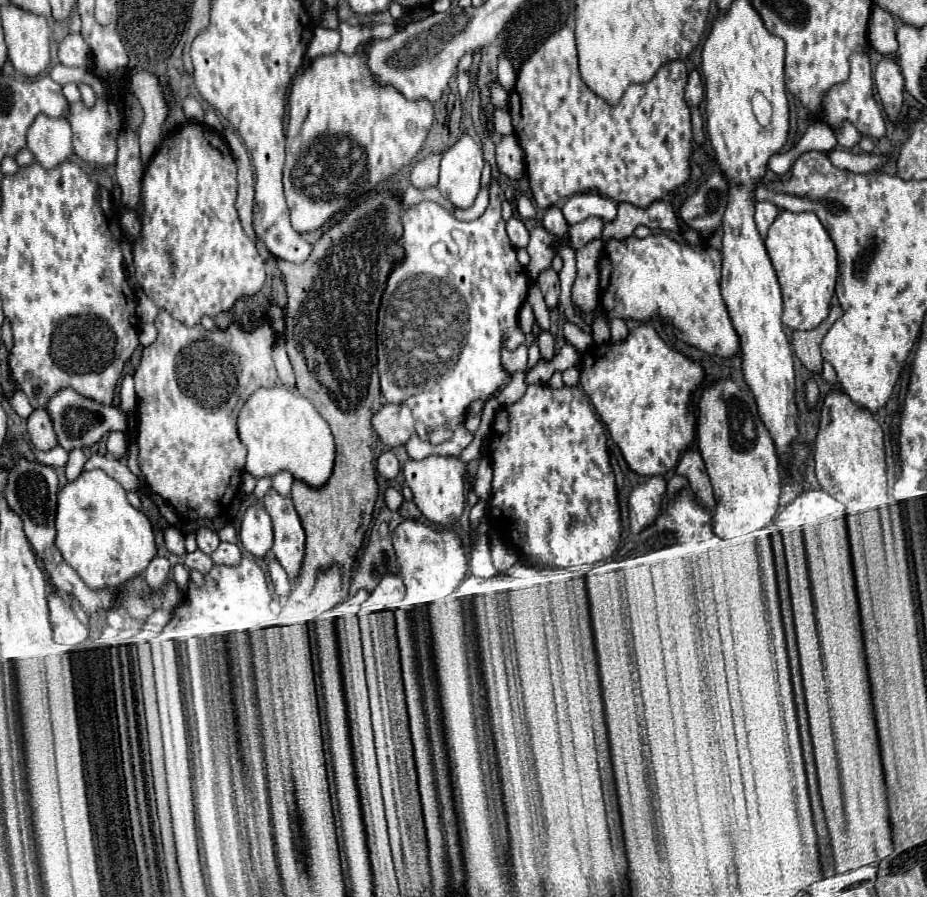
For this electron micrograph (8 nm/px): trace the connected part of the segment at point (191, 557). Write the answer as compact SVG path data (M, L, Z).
M196 549L194 553L188 553L186 555L186 559L184 559L184 567L188 567L188 569L196 569L196 571L200 571L200 573L208 573L210 569L212 569L212 559L206 555L206 553L202 553L200 549Z

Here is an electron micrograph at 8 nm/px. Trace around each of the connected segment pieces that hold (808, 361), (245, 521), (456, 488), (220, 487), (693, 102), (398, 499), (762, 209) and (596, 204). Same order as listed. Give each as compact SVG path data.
M838 303L832 305L830 315L816 327L810 331L794 331L792 333L792 349L796 353L796 357L802 361L802 365L820 375L822 373L822 355L820 355L820 343L826 335L826 331L832 327L832 323L836 319L842 317L842 307Z
M260 503L246 509L240 525L240 541L254 557L264 557L272 547L272 519Z
M430 455L422 461L406 461L402 471L406 477L406 483L410 485L412 493L414 493L414 503L418 505L418 509L422 511L422 515L426 519L430 519L432 523L440 523L440 525L450 525L456 519L460 519L464 503L466 503L466 489L464 489L464 481L466 481L466 463L452 455L452 457L440 457L440 455Z
M160 311L156 321L154 321L156 329L158 329L158 337L150 347L144 347L142 353L142 361L134 373L134 381L136 381L136 395L138 395L138 417L142 417L140 421L140 429L138 429L138 463L142 467L144 477L148 479L152 491L156 495L160 495L162 499L166 499L168 503L172 503L178 513L188 515L190 513L190 521L196 519L214 519L218 517L234 499L234 495L240 489L240 481L242 481L242 473L244 473L244 465L246 465L246 449L242 445L242 441L238 441L238 433L236 433L236 415L238 409L242 407L242 403L246 401L246 397L258 389L258 387L274 387L276 385L276 369L272 363L272 345L274 345L274 333L270 329L268 323L258 325L252 333L242 331L236 325L230 325L228 331L206 331L202 325L194 325L194 327L184 327L180 321L176 321L168 311Z
M692 71L690 77L688 77L688 85L686 85L686 103L688 103L688 107L698 107L702 97L704 97L704 87L702 87L700 75L698 75L698 71Z
M388 487L388 491L386 491L384 499L386 499L386 505L388 505L388 509L390 509L390 511L398 511L398 509L400 509L400 505L404 503L402 493L400 493L400 491L396 491L394 487Z
M760 201L760 203L756 205L756 215L754 215L754 219L756 219L758 231L760 231L762 237L766 237L766 231L768 231L768 227L774 223L776 217L778 217L778 207L776 207L774 203L770 203L770 201Z
M586 191L586 193L578 193L572 195L564 207L562 213L566 217L568 223L580 223L588 217L598 217L604 223L610 223L616 219L616 203L608 197L602 197L600 193L594 191Z

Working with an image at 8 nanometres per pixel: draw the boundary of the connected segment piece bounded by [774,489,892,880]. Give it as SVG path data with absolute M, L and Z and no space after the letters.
M810 489L810 491L804 491L800 497L796 497L790 503L790 507L786 507L774 519L774 523L788 529L791 535L787 541L788 545L798 545L798 541L794 541L794 531L796 533L814 531L814 537L816 537L816 549L818 549L816 553L806 553L804 549L800 557L806 557L806 559L788 561L790 597L792 597L792 609L794 609L796 635L798 635L804 693L806 693L806 705L808 705L808 717L810 717L810 733L812 733L812 743L814 743L820 795L822 795L826 825L830 833L836 873L862 867L863 878L868 880L876 877L880 862L892 853L892 833L884 775L882 765L880 765L880 749L878 749L878 737L876 737L876 725L874 725L874 713L872 713L872 701L870 701L870 687L868 687L868 675L866 675L866 659L864 659L864 647L862 647L854 577L852 577L852 565L850 565L850 547L848 547L848 535L846 535L846 507L840 501L832 499L830 493L824 493L822 489Z

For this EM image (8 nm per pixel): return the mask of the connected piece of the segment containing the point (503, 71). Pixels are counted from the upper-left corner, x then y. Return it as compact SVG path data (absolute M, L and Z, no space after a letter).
M504 55L500 57L500 63L498 63L498 81L506 91L512 91L516 85L516 73Z

